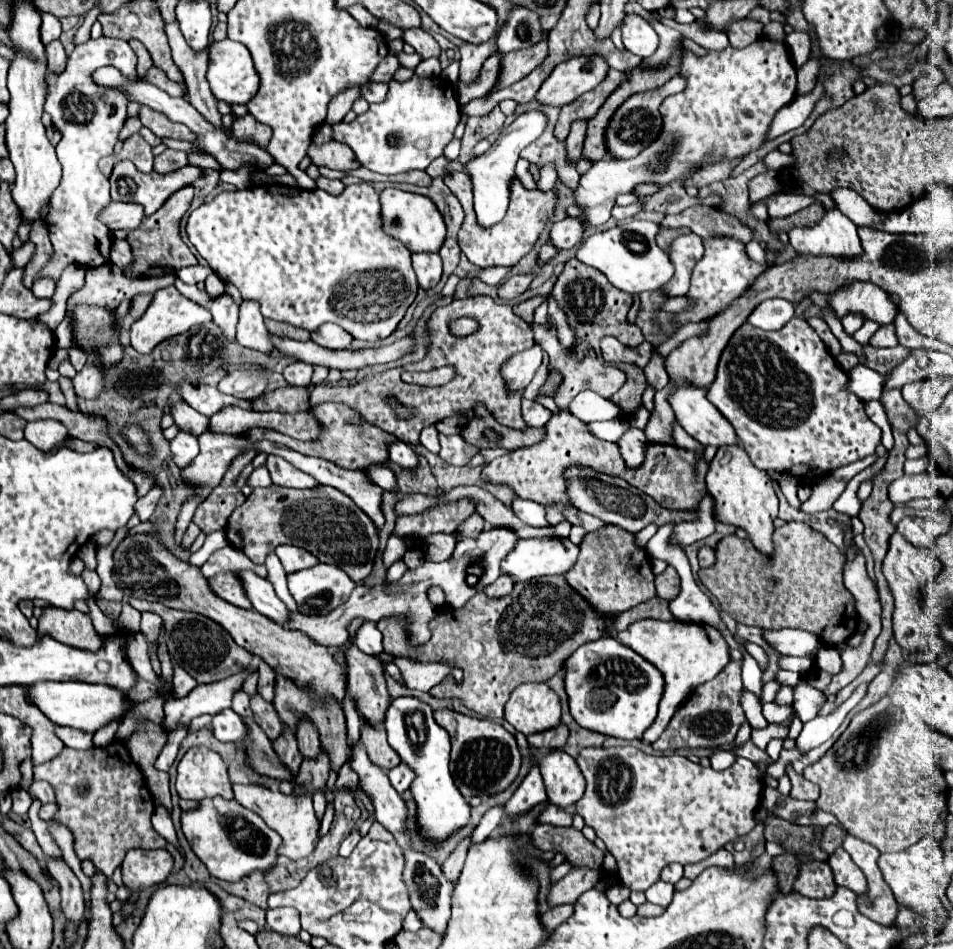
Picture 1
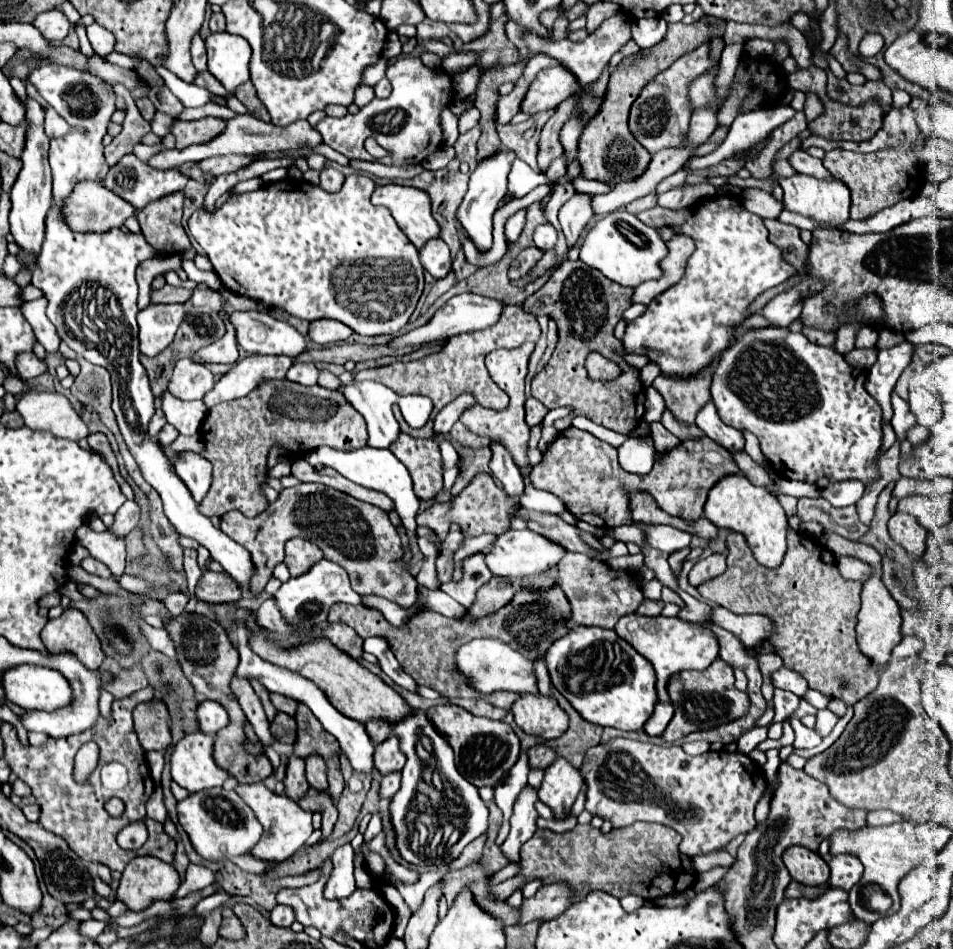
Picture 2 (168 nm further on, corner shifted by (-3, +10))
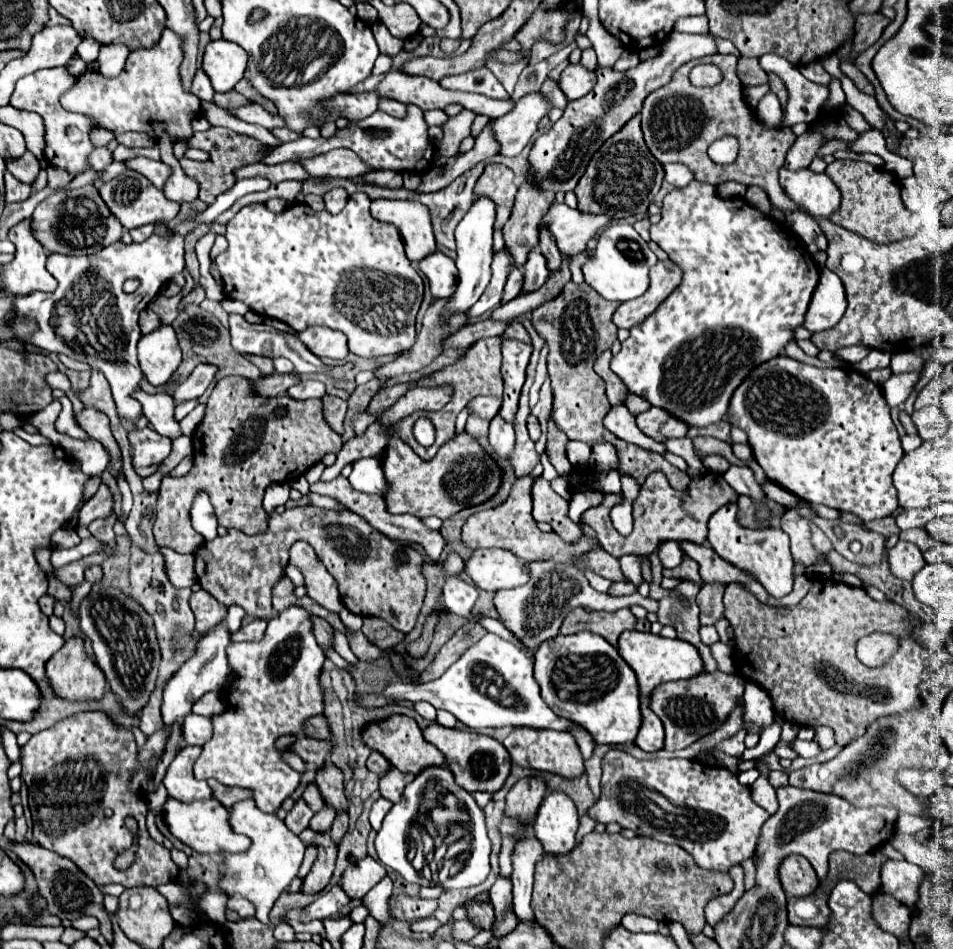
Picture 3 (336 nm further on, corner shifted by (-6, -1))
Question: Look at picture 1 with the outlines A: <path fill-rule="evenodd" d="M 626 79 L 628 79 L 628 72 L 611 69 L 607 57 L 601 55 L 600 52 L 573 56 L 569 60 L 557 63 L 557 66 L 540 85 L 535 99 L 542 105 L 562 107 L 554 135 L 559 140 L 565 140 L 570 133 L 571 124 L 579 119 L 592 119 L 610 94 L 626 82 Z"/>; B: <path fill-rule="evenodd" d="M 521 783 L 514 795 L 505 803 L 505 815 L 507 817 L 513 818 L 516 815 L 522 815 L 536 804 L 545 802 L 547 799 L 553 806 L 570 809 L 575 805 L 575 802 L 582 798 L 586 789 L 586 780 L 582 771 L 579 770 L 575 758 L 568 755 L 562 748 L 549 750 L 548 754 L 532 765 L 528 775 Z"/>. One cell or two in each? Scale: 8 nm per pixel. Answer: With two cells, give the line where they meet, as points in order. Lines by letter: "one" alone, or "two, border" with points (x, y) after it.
A: two, border (610, 68), (599, 84), (561, 106)
B: two, border (536, 763), (545, 785), (547, 798)

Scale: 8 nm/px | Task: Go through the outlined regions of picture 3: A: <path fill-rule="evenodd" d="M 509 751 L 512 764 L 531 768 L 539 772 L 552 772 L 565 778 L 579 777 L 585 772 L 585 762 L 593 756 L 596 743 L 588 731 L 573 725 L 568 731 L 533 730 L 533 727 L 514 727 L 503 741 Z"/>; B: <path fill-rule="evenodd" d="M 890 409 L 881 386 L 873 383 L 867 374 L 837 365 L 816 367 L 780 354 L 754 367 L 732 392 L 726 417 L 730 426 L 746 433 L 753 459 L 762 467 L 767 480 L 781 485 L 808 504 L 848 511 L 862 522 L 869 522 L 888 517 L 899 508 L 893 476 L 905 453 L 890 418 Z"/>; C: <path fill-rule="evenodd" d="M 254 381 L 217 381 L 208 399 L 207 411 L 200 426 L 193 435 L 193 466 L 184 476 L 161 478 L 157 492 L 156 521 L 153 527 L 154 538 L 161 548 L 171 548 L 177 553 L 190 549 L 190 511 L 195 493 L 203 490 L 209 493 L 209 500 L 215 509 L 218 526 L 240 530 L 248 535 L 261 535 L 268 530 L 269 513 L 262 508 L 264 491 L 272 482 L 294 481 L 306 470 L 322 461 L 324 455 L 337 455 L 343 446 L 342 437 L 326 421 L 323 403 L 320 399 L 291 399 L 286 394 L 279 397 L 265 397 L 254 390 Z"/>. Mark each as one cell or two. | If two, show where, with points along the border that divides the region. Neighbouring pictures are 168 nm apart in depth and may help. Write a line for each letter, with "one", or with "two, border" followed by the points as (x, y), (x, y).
A: two, border (568, 731), (575, 739), (581, 757), (585, 761)
B: one
C: one

